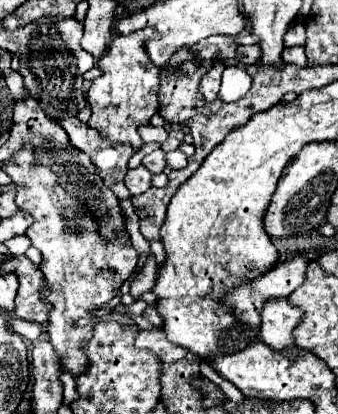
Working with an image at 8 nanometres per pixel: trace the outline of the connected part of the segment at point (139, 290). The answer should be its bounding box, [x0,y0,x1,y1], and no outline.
[130,255,158,299]

